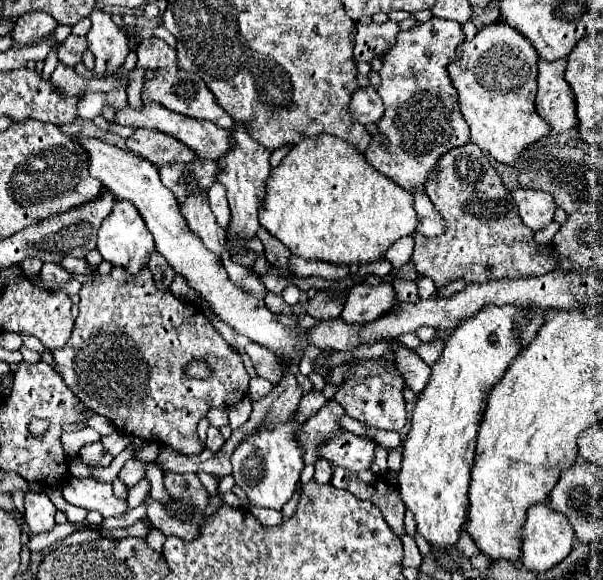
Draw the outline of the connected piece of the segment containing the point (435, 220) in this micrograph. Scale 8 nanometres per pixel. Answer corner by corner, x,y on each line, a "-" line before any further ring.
413,190
411,194
415,196
415,210
417,210
419,220
421,220
417,232
423,234
423,236
439,236
439,234
443,234
445,232
445,220
435,210
429,196
425,192
421,192
421,190

